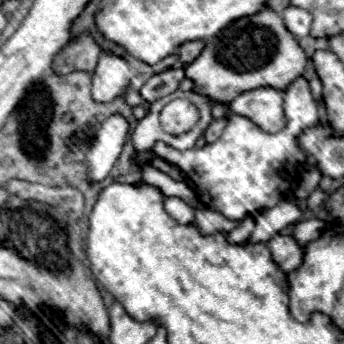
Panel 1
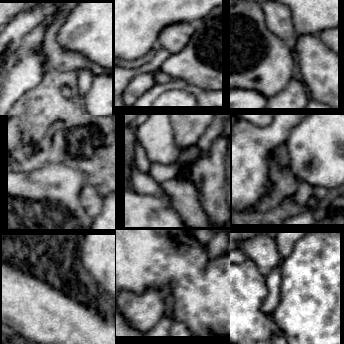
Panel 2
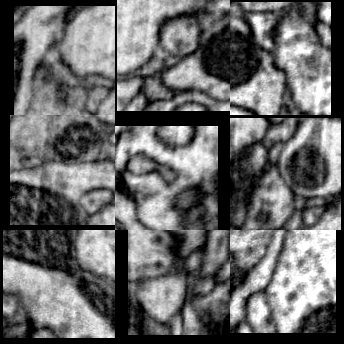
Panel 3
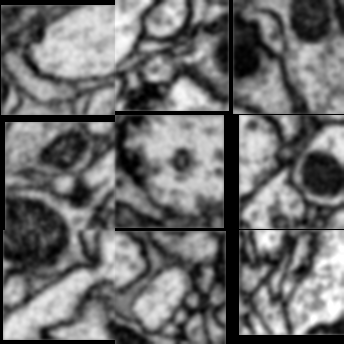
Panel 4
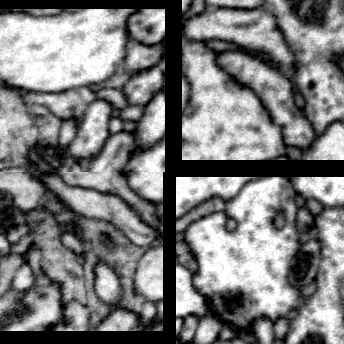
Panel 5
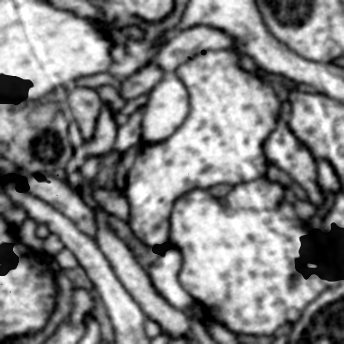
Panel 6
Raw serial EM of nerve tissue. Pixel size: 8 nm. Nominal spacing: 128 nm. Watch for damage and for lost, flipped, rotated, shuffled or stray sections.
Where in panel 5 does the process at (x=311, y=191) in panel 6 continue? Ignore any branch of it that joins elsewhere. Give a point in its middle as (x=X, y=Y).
(x=274, y=89)

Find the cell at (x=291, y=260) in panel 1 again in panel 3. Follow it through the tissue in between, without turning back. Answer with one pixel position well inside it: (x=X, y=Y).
(x=250, y=241)

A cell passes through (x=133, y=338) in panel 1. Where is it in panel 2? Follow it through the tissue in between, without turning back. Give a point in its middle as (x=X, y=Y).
(x=142, y=311)

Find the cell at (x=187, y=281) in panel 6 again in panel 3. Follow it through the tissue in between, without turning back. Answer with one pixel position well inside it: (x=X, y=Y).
(x=271, y=197)

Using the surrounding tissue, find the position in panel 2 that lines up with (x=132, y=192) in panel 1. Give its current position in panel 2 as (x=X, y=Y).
(x=141, y=192)

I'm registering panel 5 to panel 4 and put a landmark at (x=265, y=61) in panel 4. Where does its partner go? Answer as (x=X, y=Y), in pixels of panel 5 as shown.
(x=269, y=51)

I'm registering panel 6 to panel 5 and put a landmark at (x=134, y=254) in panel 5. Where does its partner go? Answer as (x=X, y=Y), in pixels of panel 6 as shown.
(x=139, y=265)

